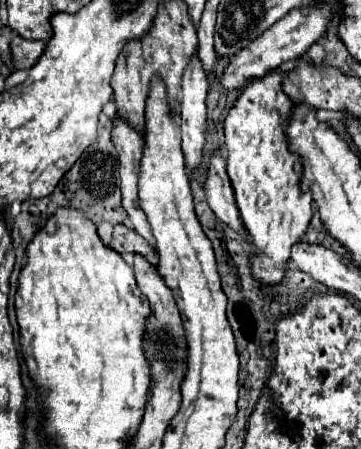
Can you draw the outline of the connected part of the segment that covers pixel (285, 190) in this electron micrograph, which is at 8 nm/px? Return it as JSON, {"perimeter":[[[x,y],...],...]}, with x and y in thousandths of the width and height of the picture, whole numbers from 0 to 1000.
{"perimeter":[[[753,158],[726,176],[687,180],[620,269],[632,332],[626,381],[643,403],[665,492],[687,519],[687,541],[698,546],[698,617],[726,635],[787,630],[803,555],[842,532],[870,474],[864,434],[831,425],[831,350],[798,336],[798,314],[787,305],[809,225],[781,203],[781,176],[781,158]]]}

